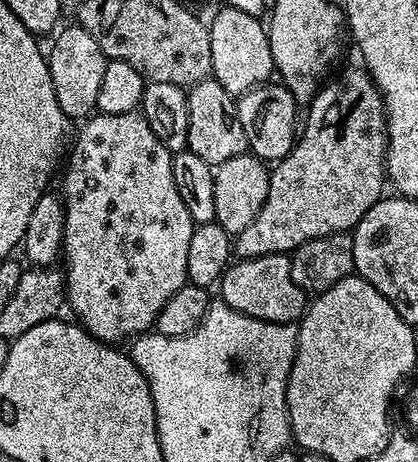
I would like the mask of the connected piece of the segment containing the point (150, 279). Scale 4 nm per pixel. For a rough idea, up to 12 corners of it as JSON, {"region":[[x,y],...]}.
{"region":[[140,112],[64,162],[65,301],[122,344],[186,285],[196,223]]}

